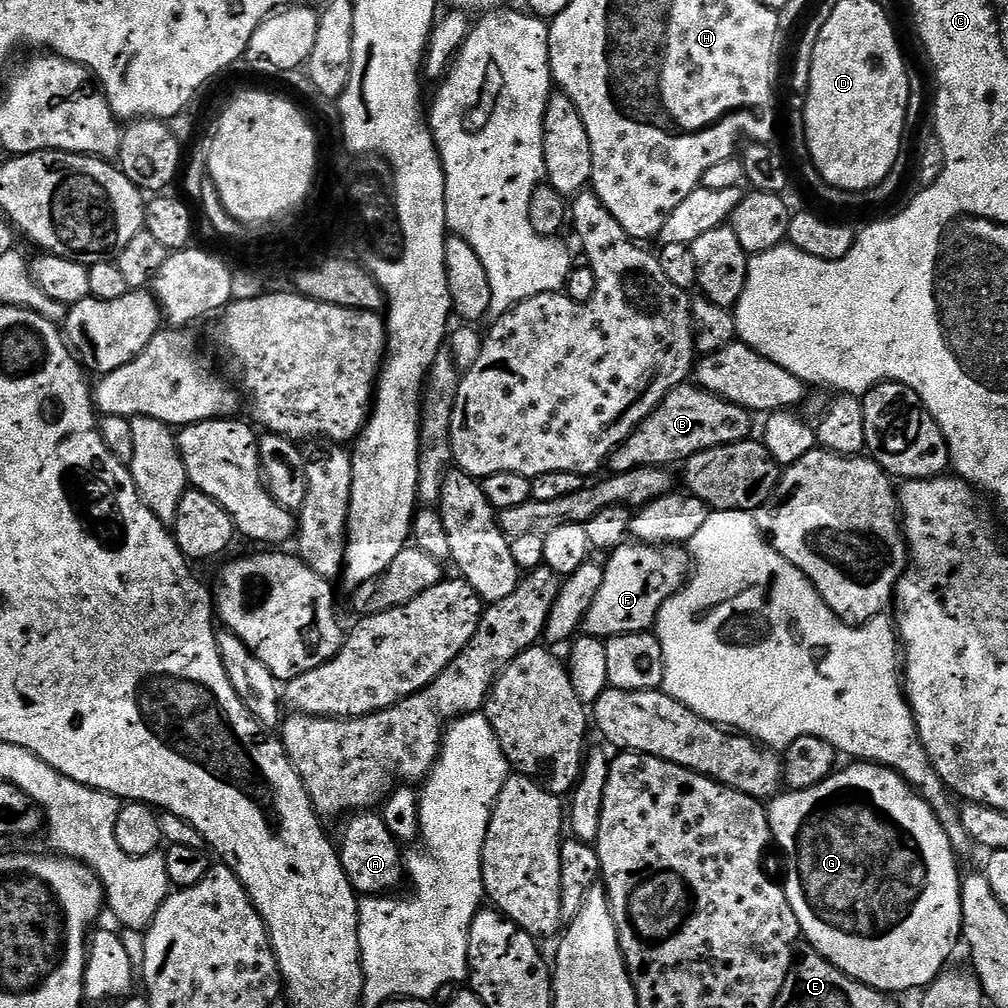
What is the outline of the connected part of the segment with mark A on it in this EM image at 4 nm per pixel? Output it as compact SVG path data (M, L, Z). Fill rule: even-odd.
M352 814L347 817L348 825L338 839L340 865L351 882L352 888L361 897L391 893L406 876L406 860L400 857L401 845L396 837L386 830L386 822L380 814Z

